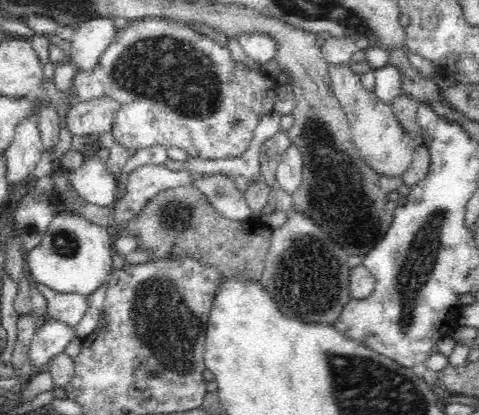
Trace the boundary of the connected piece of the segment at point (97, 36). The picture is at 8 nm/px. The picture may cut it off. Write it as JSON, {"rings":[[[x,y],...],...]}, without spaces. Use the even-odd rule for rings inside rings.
{"rings":[[[112,17],[93,18],[74,29],[69,56],[76,64],[77,74],[95,69],[117,30]]]}

